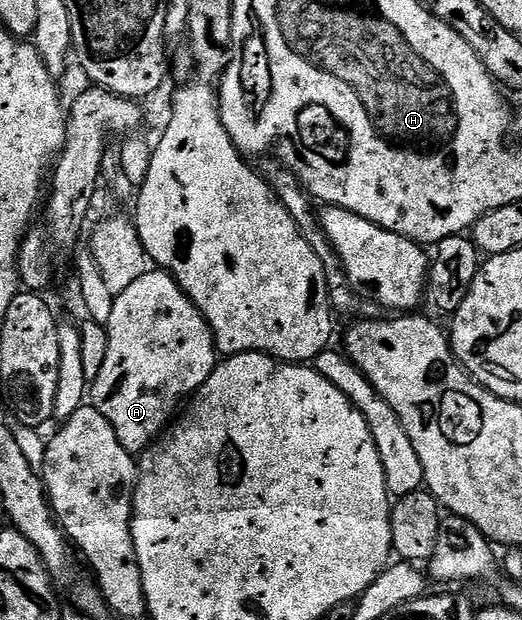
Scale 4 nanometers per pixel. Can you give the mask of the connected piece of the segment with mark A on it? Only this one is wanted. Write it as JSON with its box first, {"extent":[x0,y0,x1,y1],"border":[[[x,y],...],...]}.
{"extent":[89,270,215,454],"border":[[[148,270],[141,278],[137,278],[137,282],[133,282],[133,286],[129,286],[129,290],[118,293],[105,327],[108,334],[108,350],[105,352],[100,373],[90,385],[89,400],[106,418],[109,426],[113,426],[117,442],[121,442],[127,452],[142,454],[168,427],[169,421],[176,415],[175,407],[194,396],[195,391],[215,369],[215,339],[210,326],[207,325],[207,319],[184,294],[175,277],[162,270]]]}

